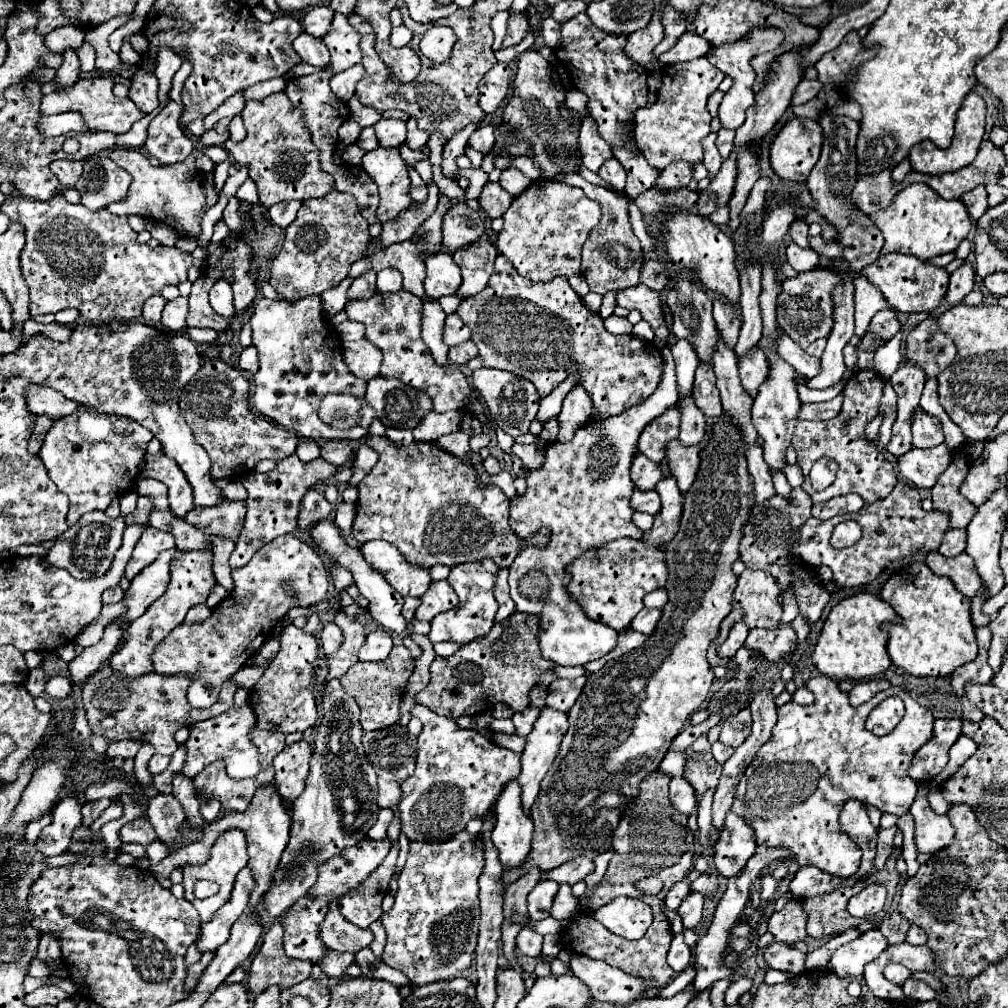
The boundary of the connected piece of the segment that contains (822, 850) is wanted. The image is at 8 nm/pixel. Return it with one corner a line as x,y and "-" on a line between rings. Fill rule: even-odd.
814,677
810,679
810,691
814,693
814,703
808,707
796,705
794,701
778,707
778,723
772,731
772,739
758,751
758,755
752,759
752,763
746,767
734,795
732,813
740,815
750,823
750,827
756,831
756,843
764,847
788,847
792,855
798,859
802,867
816,865
822,871
828,871
838,877
850,877
860,867
862,851
848,839
848,835
840,833
838,815
848,799
858,799
864,805
874,805
880,811
904,815
908,813
914,797
916,797
916,783
908,775
908,767
912,761
914,751
922,747
930,735
932,735
932,713
916,703
908,693
904,693
898,687
890,687
886,693
878,693
870,701
852,707
848,703
848,695
838,689
838,683
830,677
-
898,695
904,705
906,713
900,721
900,725
884,735
876,737
870,731
866,731
864,721
868,713
886,697

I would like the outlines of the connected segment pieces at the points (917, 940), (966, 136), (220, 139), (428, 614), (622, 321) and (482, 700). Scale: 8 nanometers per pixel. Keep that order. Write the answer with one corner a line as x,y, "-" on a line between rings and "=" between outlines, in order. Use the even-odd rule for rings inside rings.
910,927
908,929
908,935
906,935
906,941
910,943
910,945
924,945
926,943
926,933
920,929
920,927
=
970,91
966,95
966,99
962,101
962,107
958,109
958,117
956,117
956,133
952,139
952,145
948,149
938,149
934,143
930,141
922,141
918,145
914,145
910,149
910,165
912,171
918,173
930,173
930,175
944,175
944,173
952,173
958,171
966,165
970,165
970,161
974,161
978,147
982,143
984,137
984,117
986,117
986,105
982,101
980,95
976,95
974,91
=
222,119
220,123
216,123
212,129
208,129
200,141
202,145
224,145
224,141
228,139
228,121
230,119
-
224,123
224,125
222,125
=
434,581
430,583
430,591
426,591
426,595
422,595
420,601
422,603
416,609
416,619
430,621
438,613
452,609
458,603
458,597
446,581
=
610,315
608,319
604,319
606,329
614,335
622,335
622,333
632,333
632,323
626,317
618,317
618,315
=
516,611
514,615
510,615
510,619
504,619
504,623
494,623
490,633
484,635
482,639
474,639
472,643
462,645
452,657
448,659
436,657
430,665
430,683
426,685
424,691
416,693
414,697
416,703
430,707
434,713
444,717
460,717
460,715
474,717
480,713
488,713
496,703
506,703
514,713
522,713
524,709
528,709
528,691
538,683
544,671
554,667
550,661
542,659
536,631
538,631
538,617

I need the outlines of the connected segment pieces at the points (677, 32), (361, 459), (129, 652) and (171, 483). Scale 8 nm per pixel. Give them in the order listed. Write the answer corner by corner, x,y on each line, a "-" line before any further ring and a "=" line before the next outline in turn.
670,5
664,7
664,13
662,13
662,25
664,25
664,41
660,45
654,47
654,57
658,57
660,53
666,53
670,51
676,41
688,31
686,29
686,17
678,11
674,11
=
362,445
358,451
356,451
356,459
352,463
352,469
364,469
364,471
370,471
378,461
378,455
376,451
372,451
368,445
=
208,537
208,547
206,549
202,549
202,551
180,551
176,555
176,559
172,559
172,563
170,563
170,583
166,587
166,593
158,601
154,601
142,617
128,623
126,639
124,639
124,643
120,643
118,651
114,651
112,661
110,661
110,667
114,671
120,671
128,677
142,677
142,675
154,673
154,665
152,665
154,647
174,627
178,627
184,621
190,607
194,607
198,603
204,603
210,589
216,585
216,579
214,579
214,573
212,573
212,559
214,559
214,555
212,555
210,537
=
146,455
146,459
140,465
140,475
154,477
168,487
170,509
176,517
184,517
194,507
194,495
186,475
182,473
182,469
176,467
176,461
168,459
166,455

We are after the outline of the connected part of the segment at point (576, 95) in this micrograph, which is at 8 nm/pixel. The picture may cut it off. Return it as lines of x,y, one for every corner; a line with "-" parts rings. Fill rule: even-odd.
570,89
570,93
566,93
566,105
568,105
572,111
576,111
580,119
586,119
586,117
588,117
588,107
586,107
586,103
588,103
588,97
586,97
584,93
580,93
580,91
576,91
576,89

